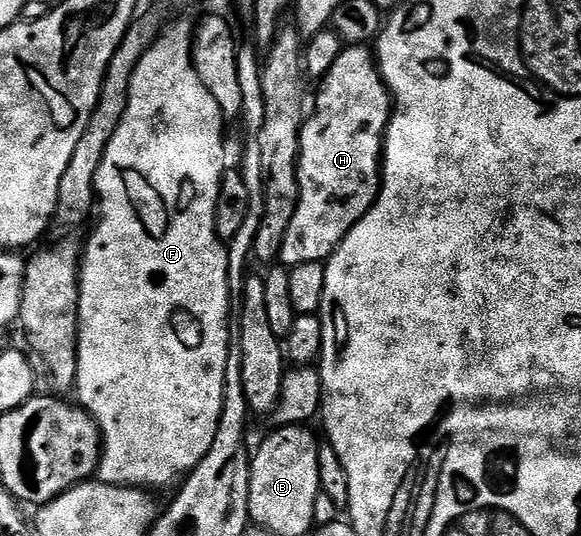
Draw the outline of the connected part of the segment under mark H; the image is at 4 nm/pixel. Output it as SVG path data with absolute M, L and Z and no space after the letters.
M346 45L319 86L317 107L312 107L301 127L299 200L279 255L280 265L286 268L328 260L347 232L372 208L381 190L383 139L393 99L381 79L374 51L368 45Z

